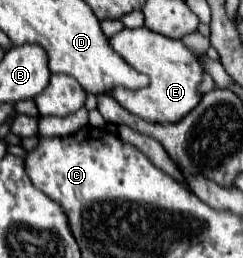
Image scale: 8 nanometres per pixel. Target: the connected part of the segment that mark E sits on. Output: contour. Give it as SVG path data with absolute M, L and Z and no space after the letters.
M143 26L135 30L123 28L121 32L117 32L117 36L109 38L109 44L131 68L149 76L147 88L139 90L115 88L109 92L123 108L149 122L177 122L199 104L201 96L197 92L197 86L201 82L203 68L197 60L193 60L195 56L185 48L181 40L171 40L167 36L149 32Z

